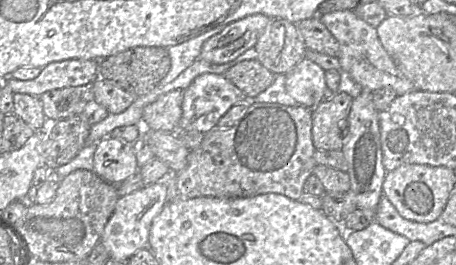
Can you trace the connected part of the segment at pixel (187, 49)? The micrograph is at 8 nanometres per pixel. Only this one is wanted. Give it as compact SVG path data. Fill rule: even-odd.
M224 27L213 28L180 44L166 47L171 58L171 67L160 83L164 85L172 82L196 59L200 59L199 56L204 42L219 33Z

